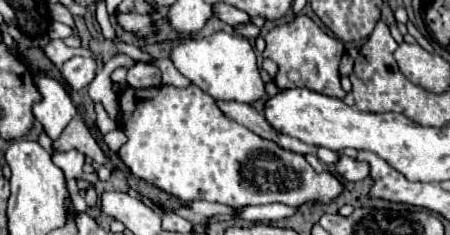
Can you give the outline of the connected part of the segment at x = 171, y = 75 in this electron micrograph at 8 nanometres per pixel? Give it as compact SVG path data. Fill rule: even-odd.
M154 60L152 64L156 64L158 68L160 68L160 72L162 72L162 84L164 86L188 86L190 85L190 81L187 78L184 78L176 68L174 68L174 64L170 62L170 60Z

